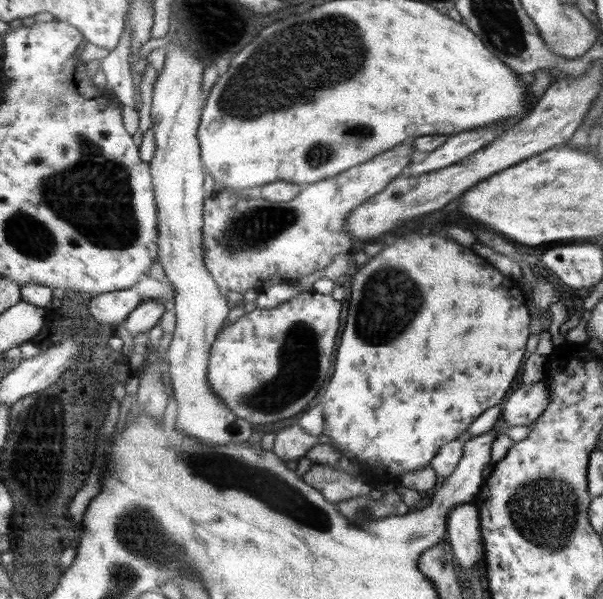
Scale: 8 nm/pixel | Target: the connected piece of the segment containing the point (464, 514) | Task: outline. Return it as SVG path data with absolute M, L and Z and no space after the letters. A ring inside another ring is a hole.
M470 502L454 506L447 516L447 530L450 532L450 551L458 558L460 566L478 566L484 550L477 505Z

